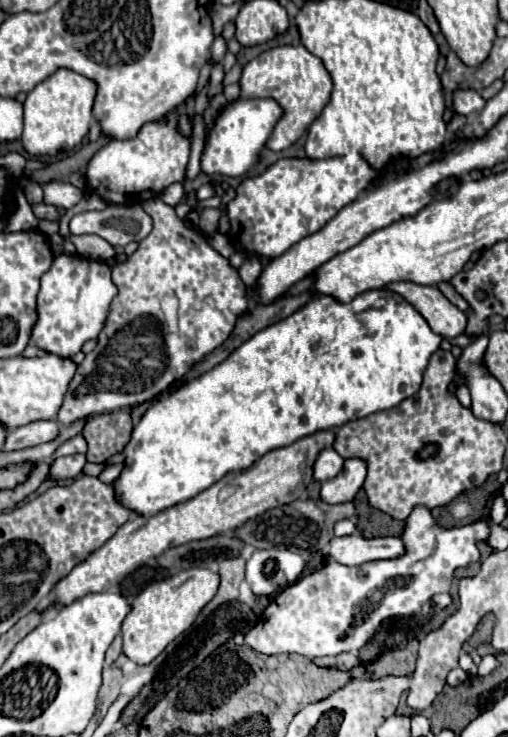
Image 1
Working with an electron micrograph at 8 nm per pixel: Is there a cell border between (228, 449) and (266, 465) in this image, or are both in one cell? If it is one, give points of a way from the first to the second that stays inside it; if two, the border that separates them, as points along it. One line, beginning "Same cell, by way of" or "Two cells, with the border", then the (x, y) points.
Two cells, with the border (224, 477), (246, 470), (259, 460), (261, 456), (265, 456), (267, 452), (286, 446)

